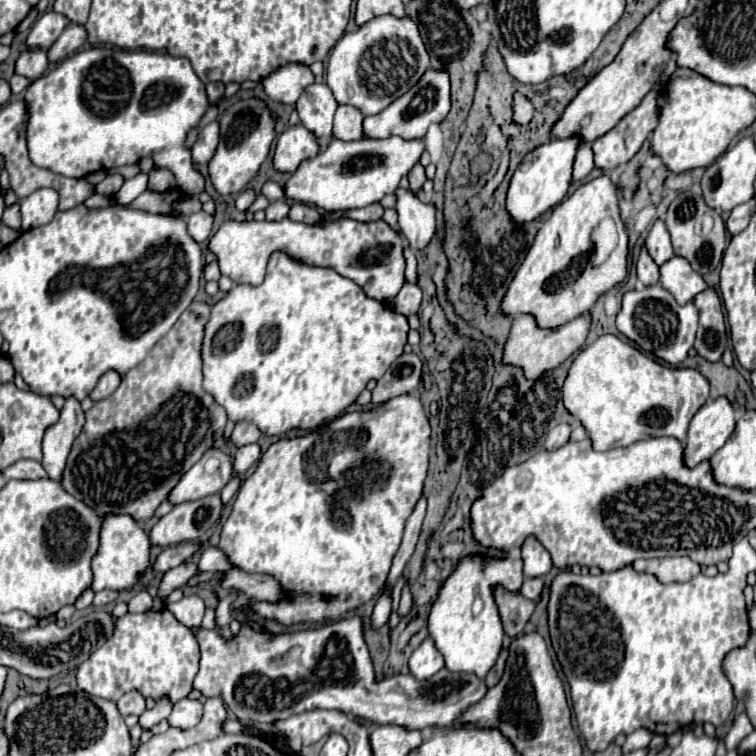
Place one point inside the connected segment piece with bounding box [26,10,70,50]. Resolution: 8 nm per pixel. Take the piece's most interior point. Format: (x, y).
(49, 26)

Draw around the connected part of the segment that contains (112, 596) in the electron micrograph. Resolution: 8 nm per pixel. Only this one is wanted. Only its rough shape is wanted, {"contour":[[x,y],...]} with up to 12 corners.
{"contour":[[100,590],[94,596],[94,606],[116,602],[116,590]]}

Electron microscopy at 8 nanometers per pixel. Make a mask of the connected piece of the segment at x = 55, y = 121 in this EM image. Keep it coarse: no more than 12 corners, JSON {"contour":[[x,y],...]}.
{"contour":[[90,48],[24,92],[28,154],[86,178],[180,162],[210,108],[188,58]]}

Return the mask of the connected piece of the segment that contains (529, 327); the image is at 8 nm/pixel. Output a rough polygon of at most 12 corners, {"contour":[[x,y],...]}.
{"contour":[[590,316],[540,330],[512,320],[502,362],[540,378],[584,344]]}

